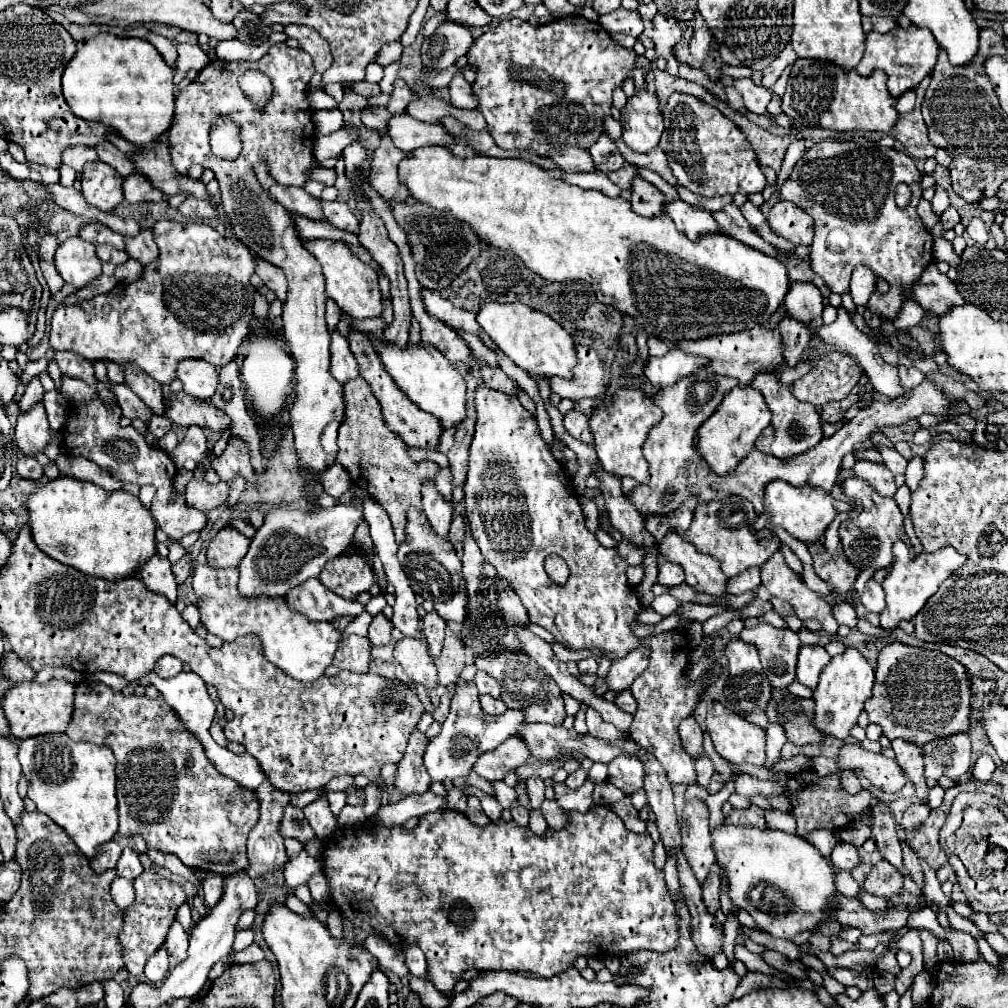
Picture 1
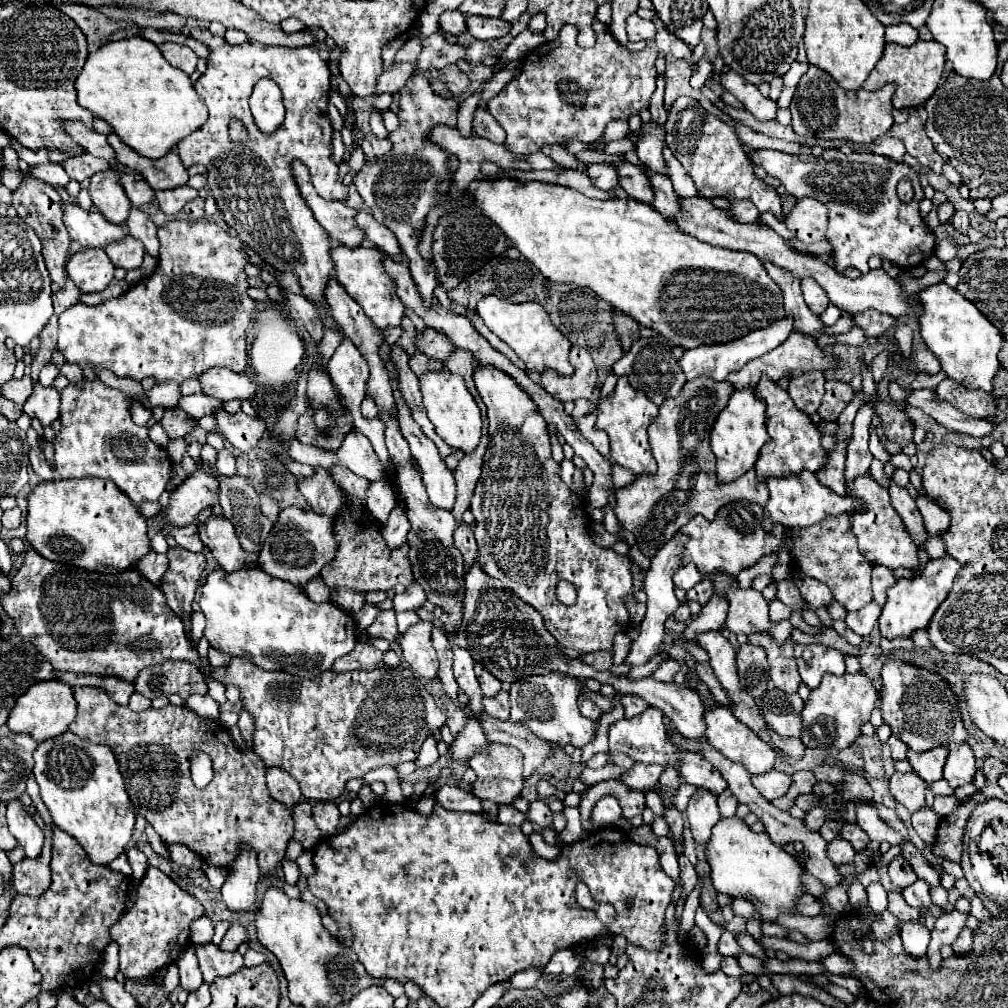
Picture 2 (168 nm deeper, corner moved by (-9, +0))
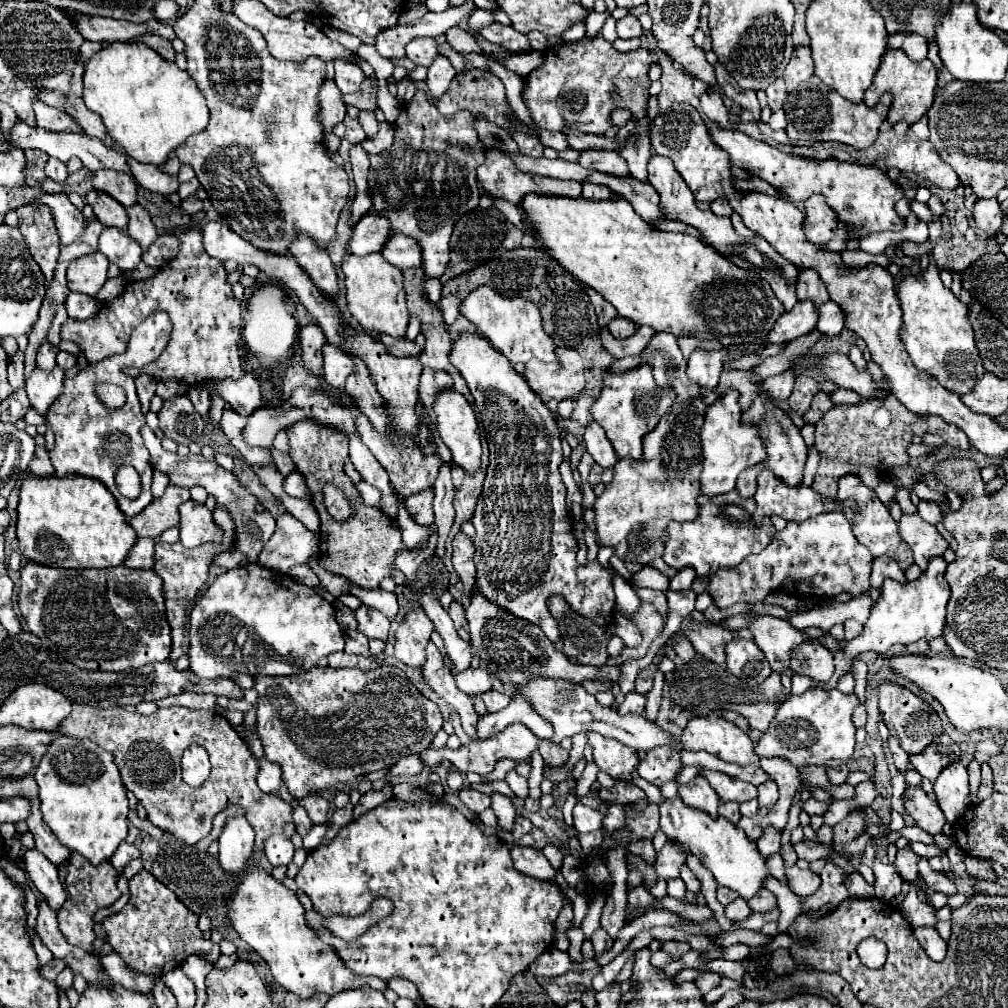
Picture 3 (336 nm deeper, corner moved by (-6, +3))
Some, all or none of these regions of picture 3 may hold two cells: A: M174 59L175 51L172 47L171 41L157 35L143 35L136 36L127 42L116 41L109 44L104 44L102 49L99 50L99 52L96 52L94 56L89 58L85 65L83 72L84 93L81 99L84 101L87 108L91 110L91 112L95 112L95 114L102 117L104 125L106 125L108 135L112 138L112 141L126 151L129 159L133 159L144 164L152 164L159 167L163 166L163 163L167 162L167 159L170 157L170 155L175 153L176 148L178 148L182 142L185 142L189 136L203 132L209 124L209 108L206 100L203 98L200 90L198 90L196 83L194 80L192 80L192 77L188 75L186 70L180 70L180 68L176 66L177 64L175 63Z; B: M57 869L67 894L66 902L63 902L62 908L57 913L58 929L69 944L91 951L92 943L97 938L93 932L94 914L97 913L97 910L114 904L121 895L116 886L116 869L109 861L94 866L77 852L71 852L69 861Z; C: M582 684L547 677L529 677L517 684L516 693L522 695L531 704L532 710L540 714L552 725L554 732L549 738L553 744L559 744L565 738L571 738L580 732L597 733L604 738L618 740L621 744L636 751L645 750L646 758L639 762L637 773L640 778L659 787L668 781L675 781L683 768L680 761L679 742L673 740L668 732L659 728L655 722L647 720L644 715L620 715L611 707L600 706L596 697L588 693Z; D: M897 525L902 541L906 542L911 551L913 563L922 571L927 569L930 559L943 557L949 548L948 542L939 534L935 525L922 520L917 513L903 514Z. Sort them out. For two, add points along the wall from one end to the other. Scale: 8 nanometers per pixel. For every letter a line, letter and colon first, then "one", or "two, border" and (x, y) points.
A: two, border (126, 42), (145, 43), (165, 59), (174, 62)
B: one
C: two, border (677, 748), (669, 745), (658, 745), (647, 751)
D: one

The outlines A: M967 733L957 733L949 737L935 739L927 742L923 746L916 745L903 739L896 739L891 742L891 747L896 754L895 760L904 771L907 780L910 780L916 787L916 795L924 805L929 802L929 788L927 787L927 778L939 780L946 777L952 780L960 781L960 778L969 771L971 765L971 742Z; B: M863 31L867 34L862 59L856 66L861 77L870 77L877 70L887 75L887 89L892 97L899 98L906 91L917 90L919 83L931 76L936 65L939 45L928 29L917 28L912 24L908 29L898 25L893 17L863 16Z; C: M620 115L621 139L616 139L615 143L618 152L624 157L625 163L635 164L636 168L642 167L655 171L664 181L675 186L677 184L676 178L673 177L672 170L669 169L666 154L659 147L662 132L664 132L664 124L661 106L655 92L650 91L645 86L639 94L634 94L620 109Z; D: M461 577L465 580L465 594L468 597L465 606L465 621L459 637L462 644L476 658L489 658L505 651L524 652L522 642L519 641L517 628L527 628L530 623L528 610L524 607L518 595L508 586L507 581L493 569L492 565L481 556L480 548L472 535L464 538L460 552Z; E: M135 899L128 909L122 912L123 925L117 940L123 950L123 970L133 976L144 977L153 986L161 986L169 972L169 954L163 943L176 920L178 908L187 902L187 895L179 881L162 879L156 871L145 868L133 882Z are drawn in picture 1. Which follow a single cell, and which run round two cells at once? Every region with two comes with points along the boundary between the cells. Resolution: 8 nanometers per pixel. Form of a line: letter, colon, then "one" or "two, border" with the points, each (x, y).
A: two, border (922, 746), (924, 774), (927, 777)
B: two, border (898, 26), (884, 33), (870, 31), (867, 34)
C: two, border (621, 137), (631, 150), (638, 153), (648, 152), (655, 146), (658, 146)
D: one
E: two, border (162, 946), (147, 959), (142, 971), (143, 976)

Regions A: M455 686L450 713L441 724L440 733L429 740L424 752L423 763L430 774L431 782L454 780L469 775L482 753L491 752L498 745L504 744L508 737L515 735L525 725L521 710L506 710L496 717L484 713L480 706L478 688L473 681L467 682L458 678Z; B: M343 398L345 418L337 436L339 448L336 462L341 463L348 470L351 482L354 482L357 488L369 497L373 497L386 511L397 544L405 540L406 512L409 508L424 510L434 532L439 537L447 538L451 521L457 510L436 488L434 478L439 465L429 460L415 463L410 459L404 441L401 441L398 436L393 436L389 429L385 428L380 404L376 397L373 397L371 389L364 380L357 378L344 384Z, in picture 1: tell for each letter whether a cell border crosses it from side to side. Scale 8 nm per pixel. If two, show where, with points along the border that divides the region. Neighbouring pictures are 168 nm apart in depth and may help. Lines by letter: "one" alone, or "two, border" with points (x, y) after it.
A: one
B: two, border (433, 480), (427, 479), (421, 485), (421, 508)

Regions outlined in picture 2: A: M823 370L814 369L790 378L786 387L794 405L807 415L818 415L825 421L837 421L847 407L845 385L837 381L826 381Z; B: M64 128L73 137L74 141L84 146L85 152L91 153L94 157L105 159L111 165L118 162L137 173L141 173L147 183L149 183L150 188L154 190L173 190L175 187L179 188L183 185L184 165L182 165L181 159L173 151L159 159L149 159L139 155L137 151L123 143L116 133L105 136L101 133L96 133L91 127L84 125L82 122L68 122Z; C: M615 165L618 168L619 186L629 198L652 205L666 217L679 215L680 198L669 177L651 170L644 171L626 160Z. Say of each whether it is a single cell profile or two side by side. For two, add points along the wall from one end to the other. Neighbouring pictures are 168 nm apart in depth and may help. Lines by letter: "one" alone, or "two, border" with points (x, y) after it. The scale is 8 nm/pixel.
A: two, border (826, 381), (824, 384), (824, 394), (817, 409), (818, 412)
B: two, border (107, 136), (106, 141), (115, 153), (116, 161)
C: two, border (647, 171), (645, 174), (649, 179), (649, 186), (653, 192), (652, 204)

